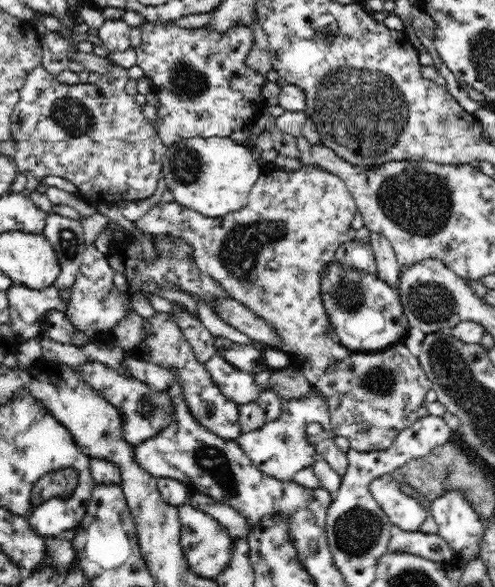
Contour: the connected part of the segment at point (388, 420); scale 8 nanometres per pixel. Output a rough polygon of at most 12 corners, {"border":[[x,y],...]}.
{"border":[[401,342],[325,370],[327,428],[388,450],[432,382]]}

